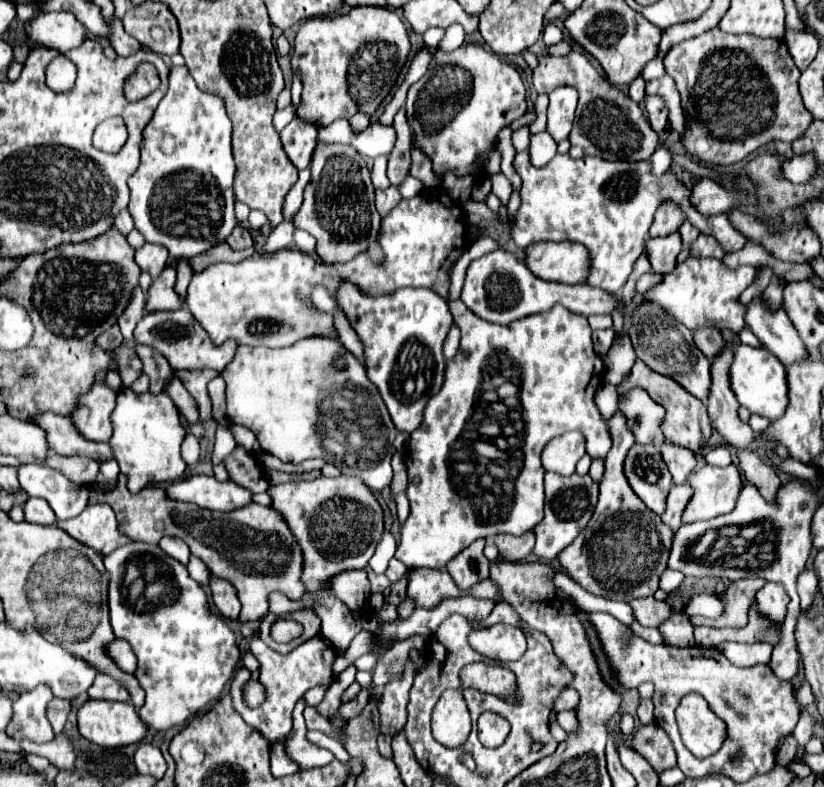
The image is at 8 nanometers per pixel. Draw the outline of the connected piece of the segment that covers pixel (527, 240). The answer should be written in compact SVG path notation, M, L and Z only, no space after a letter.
M529 153L515 155L515 169L523 179L521 207L511 231L513 241L519 247L529 247L537 241L577 241L591 253L591 277L589 285L609 289L617 293L633 271L635 259L641 255L649 237L653 215L663 201L677 203L687 219L705 235L717 237L725 251L739 251L747 241L729 225L727 215L705 217L691 203L691 189L677 177L675 171L667 171L655 177L649 161L605 161L601 157L571 159L567 153L557 153L545 167L535 167Z

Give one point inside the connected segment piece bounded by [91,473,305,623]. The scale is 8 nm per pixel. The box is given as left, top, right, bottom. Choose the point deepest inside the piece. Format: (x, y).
(253, 547)

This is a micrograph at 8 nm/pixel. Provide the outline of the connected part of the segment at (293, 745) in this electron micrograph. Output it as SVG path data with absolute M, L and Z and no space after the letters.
M299 699L292 713L293 727L289 736L283 741L287 748L286 751L303 769L327 765L327 763L331 763L331 759L335 759L335 755L331 751L321 749L321 747L307 741L307 737L305 737L307 727L305 727L303 709L305 709L305 699Z

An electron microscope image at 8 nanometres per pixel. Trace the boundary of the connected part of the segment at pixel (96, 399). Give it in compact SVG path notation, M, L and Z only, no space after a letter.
M97 383L85 397L77 413L71 417L77 429L89 437L89 441L109 441L113 435L111 413L115 409L117 393L111 391L105 383Z

